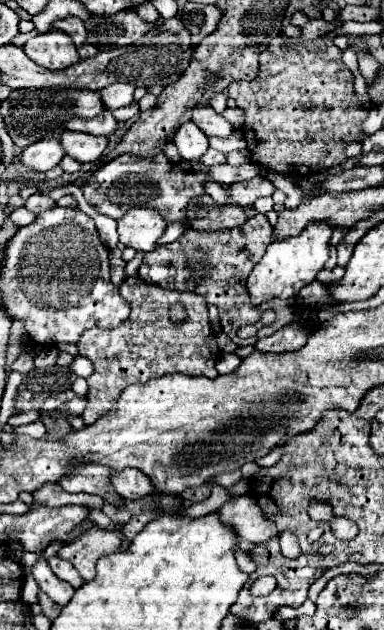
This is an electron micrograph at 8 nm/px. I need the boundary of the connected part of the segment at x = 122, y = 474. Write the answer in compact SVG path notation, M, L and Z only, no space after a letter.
M136 468L110 470L110 482L116 492L126 500L140 500L154 492L150 478L144 472L138 472Z

